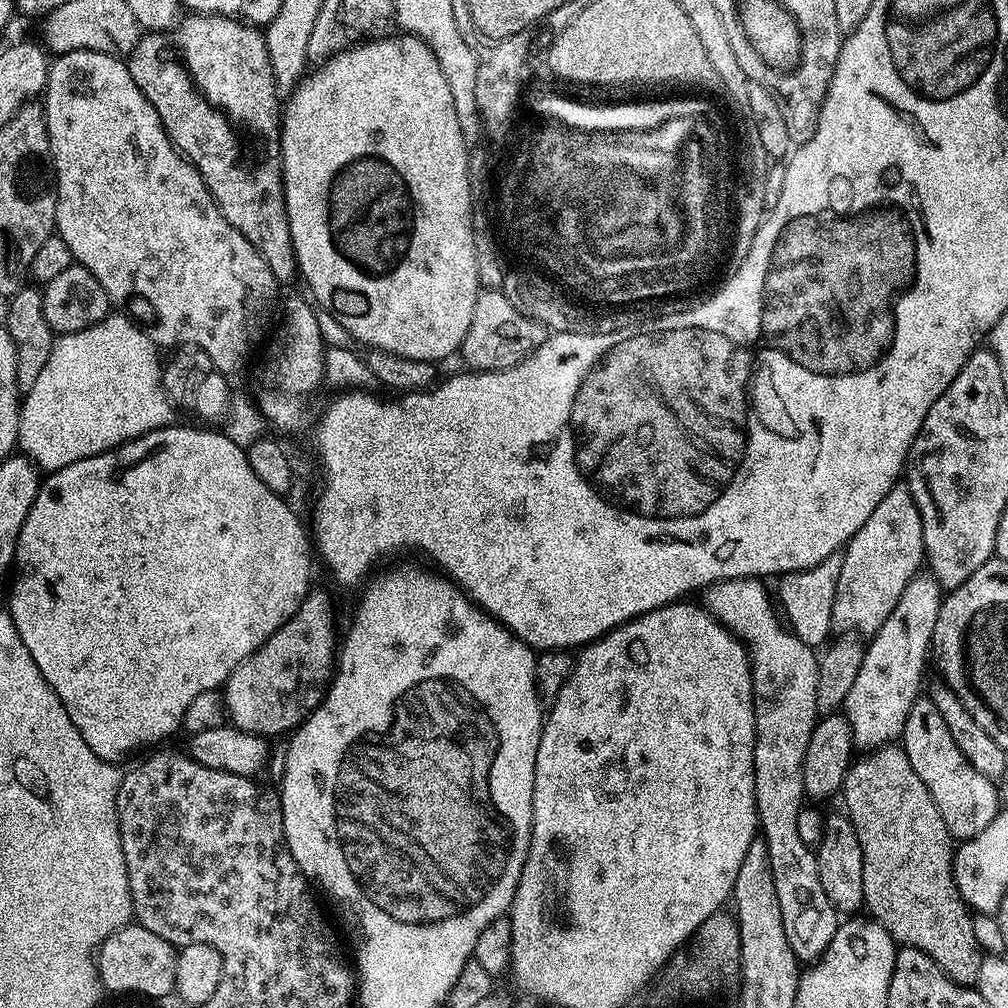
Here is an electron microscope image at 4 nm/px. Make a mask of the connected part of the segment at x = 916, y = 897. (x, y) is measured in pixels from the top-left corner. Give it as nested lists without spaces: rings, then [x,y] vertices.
[[[899,743],[873,748],[861,756],[848,769],[842,797],[862,846],[867,915],[888,931],[897,945],[922,950],[954,983],[975,985],[985,957],[974,936],[973,913],[961,900],[952,876],[954,837],[942,822],[926,782],[918,778]]]

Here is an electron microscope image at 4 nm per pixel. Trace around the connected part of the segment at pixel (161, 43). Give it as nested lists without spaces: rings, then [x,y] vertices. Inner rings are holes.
[[[192,14],[189,17],[189,20],[188,17],[183,19],[171,34],[148,32],[141,35],[140,41],[134,46],[132,52],[126,56],[130,78],[134,78],[138,90],[142,90],[142,94],[148,99],[150,106],[154,106],[154,110],[160,119],[160,125],[163,126],[164,133],[171,138],[176,151],[185,160],[189,160],[198,170],[202,182],[206,182],[206,186],[210,190],[218,210],[226,218],[226,222],[230,222],[230,226],[234,226],[234,230],[238,230],[238,234],[242,234],[242,238],[246,238],[246,242],[250,242],[250,246],[254,246],[254,250],[258,250],[262,254],[262,258],[270,266],[276,281],[284,282],[284,280],[297,279],[296,255],[294,254],[292,239],[290,238],[290,222],[286,214],[286,206],[284,205],[284,174],[280,163],[282,100],[279,100],[281,97],[278,95],[275,75],[272,73],[265,33],[259,27],[228,16]]]

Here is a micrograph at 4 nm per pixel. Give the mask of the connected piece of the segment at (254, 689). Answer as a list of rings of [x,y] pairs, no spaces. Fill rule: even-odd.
[[[309,591],[308,597],[302,602],[302,606],[294,615],[283,624],[274,634],[270,634],[270,638],[266,638],[266,642],[262,642],[262,646],[258,650],[254,650],[254,654],[250,654],[250,658],[242,661],[237,668],[228,676],[227,684],[222,688],[222,699],[226,709],[227,719],[230,721],[231,727],[240,728],[243,732],[253,732],[255,736],[263,736],[265,738],[273,738],[272,736],[280,736],[291,733],[293,730],[303,724],[304,719],[312,713],[314,709],[324,701],[328,690],[328,685],[334,675],[334,661],[338,656],[338,636],[336,640],[336,620],[332,617],[332,602],[324,592]]]

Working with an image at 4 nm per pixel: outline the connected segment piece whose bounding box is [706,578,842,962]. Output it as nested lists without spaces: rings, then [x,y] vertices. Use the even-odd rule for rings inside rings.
[[[753,578],[751,580],[721,580],[719,584],[713,584],[711,588],[707,589],[706,596],[708,596],[708,601],[706,601],[706,607],[709,612],[712,613],[713,616],[716,617],[717,620],[720,621],[721,624],[724,625],[725,628],[728,629],[733,635],[740,637],[741,641],[746,645],[748,650],[748,655],[752,662],[752,694],[754,696],[754,718],[756,719],[756,745],[754,746],[754,794],[756,795],[756,818],[758,821],[759,831],[762,833],[762,839],[764,845],[766,846],[766,850],[768,851],[768,857],[770,858],[770,866],[772,867],[772,873],[774,874],[774,890],[778,890],[778,906],[782,906],[782,926],[786,926],[786,938],[790,938],[790,950],[794,950],[794,954],[796,955],[796,959],[801,962],[816,962],[820,959],[820,956],[823,955],[824,951],[830,946],[830,942],[834,938],[834,934],[836,933],[837,928],[840,927],[842,920],[838,915],[837,910],[834,905],[830,902],[830,898],[826,898],[826,890],[822,890],[822,878],[818,878],[818,862],[816,861],[815,851],[810,847],[806,842],[802,842],[802,838],[798,838],[798,810],[800,808],[805,807],[806,804],[806,793],[804,790],[804,783],[802,782],[802,766],[804,765],[804,759],[806,758],[806,746],[810,746],[810,734],[814,730],[814,726],[816,725],[816,721],[818,719],[818,713],[816,711],[816,699],[818,698],[818,666],[820,665],[817,653],[814,651],[814,648],[810,645],[806,645],[802,643],[795,636],[795,634],[789,630],[782,623],[781,617],[778,615],[776,617],[776,612],[772,609],[772,602],[774,606],[774,600],[768,597],[768,592],[763,588],[761,581],[759,579]]]

